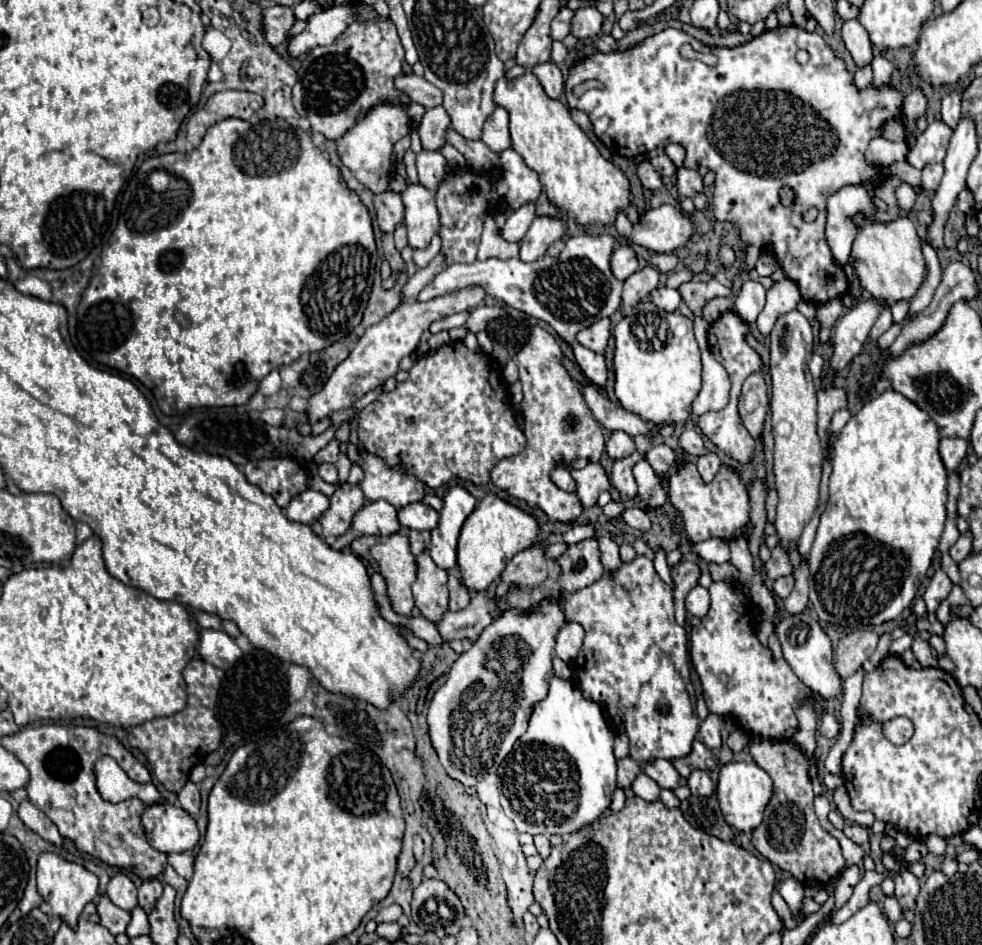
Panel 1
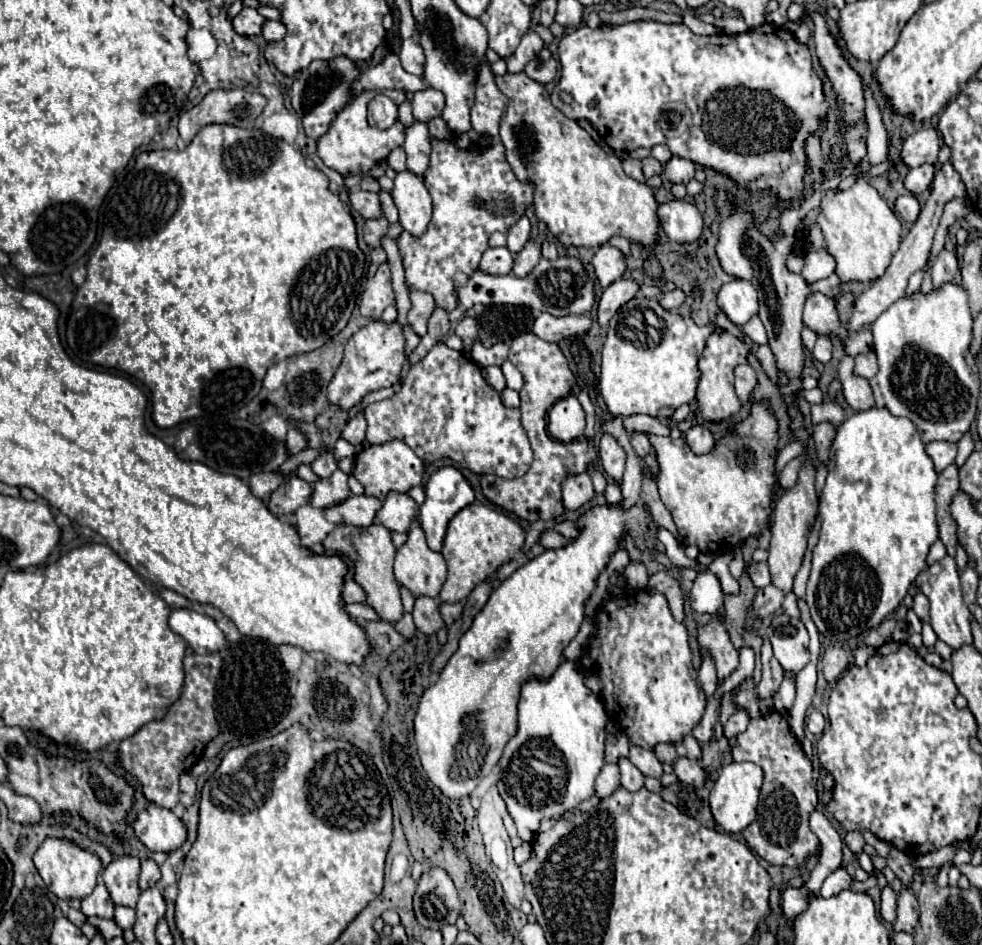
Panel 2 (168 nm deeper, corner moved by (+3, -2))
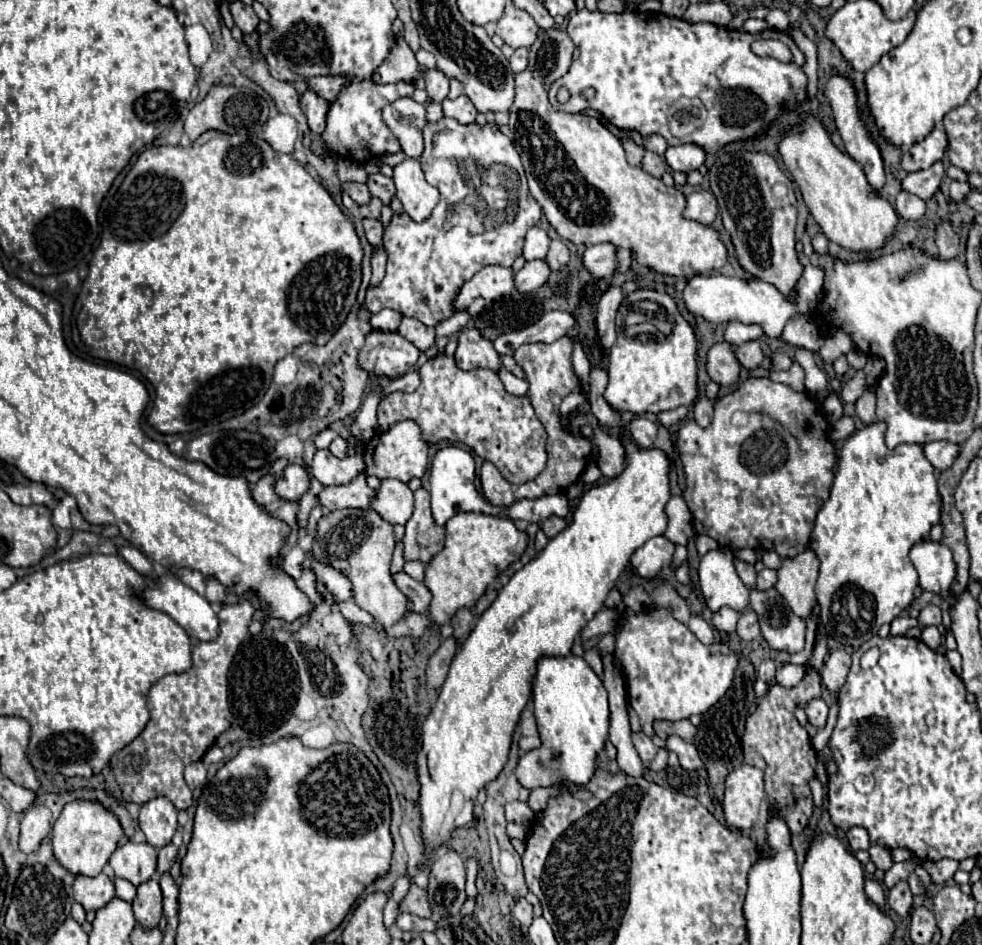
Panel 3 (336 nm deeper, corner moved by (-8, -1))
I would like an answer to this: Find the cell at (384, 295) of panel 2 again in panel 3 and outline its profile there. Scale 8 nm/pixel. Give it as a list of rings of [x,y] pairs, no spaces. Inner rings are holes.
[[[445,117],[437,123],[427,123],[423,137],[425,153],[419,159],[421,169],[427,183],[439,189],[441,201],[423,223],[413,223],[407,215],[393,217],[383,235],[389,257],[387,275],[377,287],[367,291],[365,307],[373,315],[389,307],[419,319],[427,327],[437,327],[457,313],[457,293],[479,269],[491,263],[513,265],[523,249],[525,233],[541,219],[541,207],[529,195],[519,153],[511,139],[497,129],[497,123],[487,123],[485,127],[477,123],[459,125],[455,119]],[[449,131],[455,133],[455,145],[449,149],[445,145],[445,153],[439,151],[437,155],[437,135]],[[465,161],[471,165],[467,167]]]

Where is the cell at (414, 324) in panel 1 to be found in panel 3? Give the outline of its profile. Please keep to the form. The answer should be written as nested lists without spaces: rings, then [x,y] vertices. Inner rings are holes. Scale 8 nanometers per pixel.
[[[371,331],[359,351],[357,365],[373,377],[401,377],[419,359],[419,349],[403,335]]]

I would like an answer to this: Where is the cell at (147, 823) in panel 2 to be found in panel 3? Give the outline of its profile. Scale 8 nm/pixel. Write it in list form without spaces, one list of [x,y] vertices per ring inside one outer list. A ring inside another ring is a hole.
[[[155,797],[151,799],[151,803],[141,805],[139,827],[145,833],[149,845],[157,849],[169,845],[179,827],[175,805],[163,797]]]

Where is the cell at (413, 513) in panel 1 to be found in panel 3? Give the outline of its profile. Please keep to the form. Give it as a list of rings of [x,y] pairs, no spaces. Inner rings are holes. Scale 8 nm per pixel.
[[[385,479],[371,501],[371,509],[391,525],[405,525],[413,515],[413,491],[399,479]]]

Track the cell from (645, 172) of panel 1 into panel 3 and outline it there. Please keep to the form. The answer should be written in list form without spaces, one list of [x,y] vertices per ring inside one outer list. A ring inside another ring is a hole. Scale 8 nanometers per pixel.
[[[625,139],[623,141],[623,147],[625,147],[625,153],[627,153],[627,161],[629,161],[629,165],[633,165],[633,167],[641,167],[641,161],[643,161],[643,149],[641,147],[637,147],[631,139]]]

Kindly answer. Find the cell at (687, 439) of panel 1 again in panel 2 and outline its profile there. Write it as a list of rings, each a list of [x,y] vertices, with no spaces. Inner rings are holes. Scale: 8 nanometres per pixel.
[[[636,414],[636,416],[626,416],[624,418],[624,428],[628,432],[634,432],[634,430],[640,430],[640,432],[646,432],[646,434],[658,434],[658,436],[666,436],[670,432],[668,426],[660,424],[656,418],[652,416],[644,416],[644,414]]]

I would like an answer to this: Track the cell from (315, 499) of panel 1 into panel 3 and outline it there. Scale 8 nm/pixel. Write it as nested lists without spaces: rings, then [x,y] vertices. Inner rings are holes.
[[[287,465],[277,479],[275,493],[285,501],[299,501],[309,491],[309,473],[301,465]]]

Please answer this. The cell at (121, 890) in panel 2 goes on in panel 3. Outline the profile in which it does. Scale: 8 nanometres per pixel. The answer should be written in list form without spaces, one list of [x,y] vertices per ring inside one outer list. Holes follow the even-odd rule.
[[[127,841],[125,845],[117,847],[109,859],[109,865],[119,879],[139,887],[153,877],[157,867],[157,851],[149,843]]]

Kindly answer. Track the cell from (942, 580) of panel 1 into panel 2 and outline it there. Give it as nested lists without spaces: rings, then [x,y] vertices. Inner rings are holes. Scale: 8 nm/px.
[[[916,594],[914,596],[914,604],[912,604],[912,610],[916,612],[916,616],[922,620],[922,622],[930,622],[930,616],[928,616],[928,598],[924,594]]]

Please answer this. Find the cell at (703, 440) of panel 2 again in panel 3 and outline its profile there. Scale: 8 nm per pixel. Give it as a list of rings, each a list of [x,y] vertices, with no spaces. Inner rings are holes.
[[[699,397],[693,407],[693,419],[699,427],[709,427],[713,421],[713,403],[707,397]]]

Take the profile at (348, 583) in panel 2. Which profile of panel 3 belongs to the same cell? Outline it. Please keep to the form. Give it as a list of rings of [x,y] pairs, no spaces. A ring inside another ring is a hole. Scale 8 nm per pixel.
[[[305,553],[305,555],[307,557],[303,561],[303,567],[313,567],[315,575],[317,575],[317,581],[323,583],[327,587],[327,591],[331,591],[339,601],[351,601],[353,599],[351,581],[343,575],[343,571],[337,571],[335,567],[331,567],[327,563],[311,559],[309,553]]]

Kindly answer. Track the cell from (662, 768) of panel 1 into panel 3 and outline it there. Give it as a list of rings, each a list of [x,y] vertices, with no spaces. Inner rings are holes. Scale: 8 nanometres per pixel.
[[[643,731],[633,733],[633,745],[635,745],[639,757],[643,759],[643,763],[651,763],[651,761],[655,759],[657,751],[659,751],[659,749],[653,745],[653,741],[651,741],[647,735],[643,735]]]

